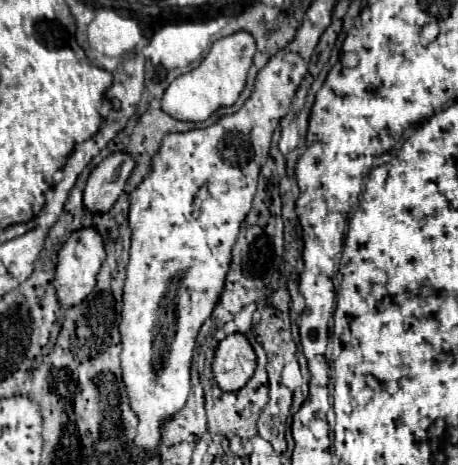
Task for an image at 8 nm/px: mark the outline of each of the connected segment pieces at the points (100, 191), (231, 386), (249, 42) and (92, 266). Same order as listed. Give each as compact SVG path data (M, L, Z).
M115 152L107 156L89 176L83 190L83 206L89 212L109 212L123 192L135 162L129 154Z
M229 334L219 342L213 360L213 376L221 390L241 390L255 372L255 352L243 334Z
M241 30L231 36L219 38L217 42L213 42L209 54L203 58L203 62L195 70L179 76L177 80L169 84L169 88L165 90L161 98L163 110L179 120L203 122L217 108L233 106L241 90L245 88L245 78L247 78L247 70L251 66L253 54L255 54L255 40L251 38L249 32Z
M83 228L83 230L77 230L71 234L71 238L59 250L55 280L53 280L53 286L57 290L57 300L63 308L71 308L71 306L81 304L85 300L85 296L95 288L95 276L99 272L99 266L103 264L103 258L105 258L103 240L97 230Z

